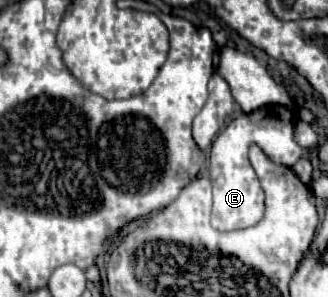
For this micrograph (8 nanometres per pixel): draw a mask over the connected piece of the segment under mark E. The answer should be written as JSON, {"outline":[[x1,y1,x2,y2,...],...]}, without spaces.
{"outline":[[290,109,280,111,270,111,270,113,242,113,240,117,232,119,214,139,212,143,212,153,210,153,210,181,212,181,212,191,214,191,214,205,212,205,212,225,218,231,234,231,234,229,246,229,256,225,262,215,264,215,264,195,258,185,258,177,248,161,248,149,250,145,258,145,272,161,280,165,294,165,300,157,308,155,310,149,302,147,294,139,294,129,296,129,296,115]]}

